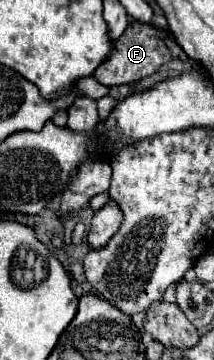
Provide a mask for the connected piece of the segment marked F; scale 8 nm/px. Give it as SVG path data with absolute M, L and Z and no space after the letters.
M132 21L132 23L128 25L128 29L124 31L124 35L112 43L112 53L110 53L110 57L108 57L106 61L102 61L102 65L94 71L94 77L96 77L102 85L114 87L114 85L124 85L124 83L134 83L134 81L138 81L138 79L142 79L142 77L148 77L148 75L156 73L164 63L168 63L168 61L172 61L172 59L176 59L176 57L182 57L182 59L186 57L186 53L180 49L180 45L176 43L176 39L174 39L172 33L158 31L158 27L154 27L154 25L150 25L150 23L146 23L144 29L154 29L154 31L148 31L148 33L146 33L146 31L142 31L142 27L140 27L138 33L130 33L130 29L136 27L136 25L144 25L144 23Z

